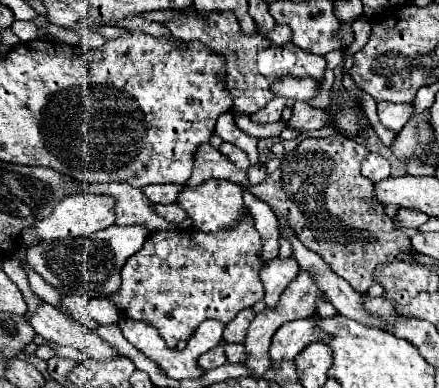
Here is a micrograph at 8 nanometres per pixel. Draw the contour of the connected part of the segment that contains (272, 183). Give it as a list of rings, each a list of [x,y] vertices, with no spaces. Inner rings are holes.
[[[335,133],[329,137],[305,137],[291,153],[283,157],[281,167],[275,173],[271,173],[271,177],[267,177],[257,187],[249,185],[249,191],[261,197],[263,201],[267,201],[275,215],[279,213],[281,217],[285,217],[287,225],[295,229],[297,237],[303,241],[305,247],[321,255],[331,265],[331,269],[335,269],[339,277],[347,279],[349,285],[359,293],[367,291],[373,285],[375,281],[373,273],[379,267],[385,267],[393,261],[421,265],[415,259],[411,241],[405,235],[405,231],[395,227],[393,219],[385,213],[385,209],[371,209],[371,205],[363,201],[363,193],[367,193],[367,189],[371,189],[373,185],[373,181],[363,177],[359,171],[359,163],[365,159],[365,155],[367,155],[367,149],[361,143],[341,133]]]

